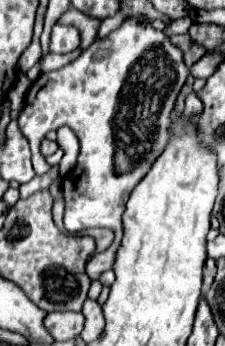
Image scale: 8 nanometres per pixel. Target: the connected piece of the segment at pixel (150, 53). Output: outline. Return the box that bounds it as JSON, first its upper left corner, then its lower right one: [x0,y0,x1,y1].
[18,18,190,281]

